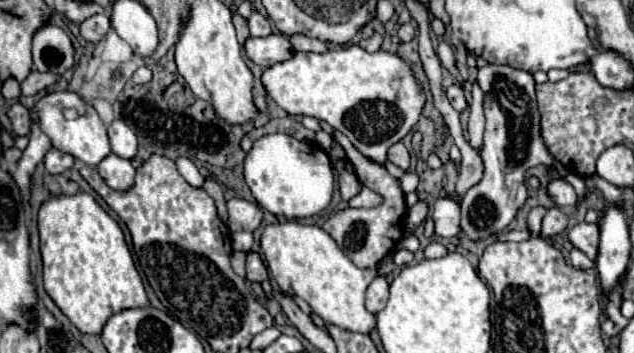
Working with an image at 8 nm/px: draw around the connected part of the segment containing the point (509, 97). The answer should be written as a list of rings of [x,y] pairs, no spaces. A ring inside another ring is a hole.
[[[487,63],[477,77],[485,93],[485,139],[481,147],[483,179],[473,185],[461,203],[461,231],[477,241],[503,231],[527,199],[525,177],[537,165],[553,165],[561,177],[569,171],[549,153],[541,137],[541,115],[535,99],[535,79],[531,73],[507,65]]]

